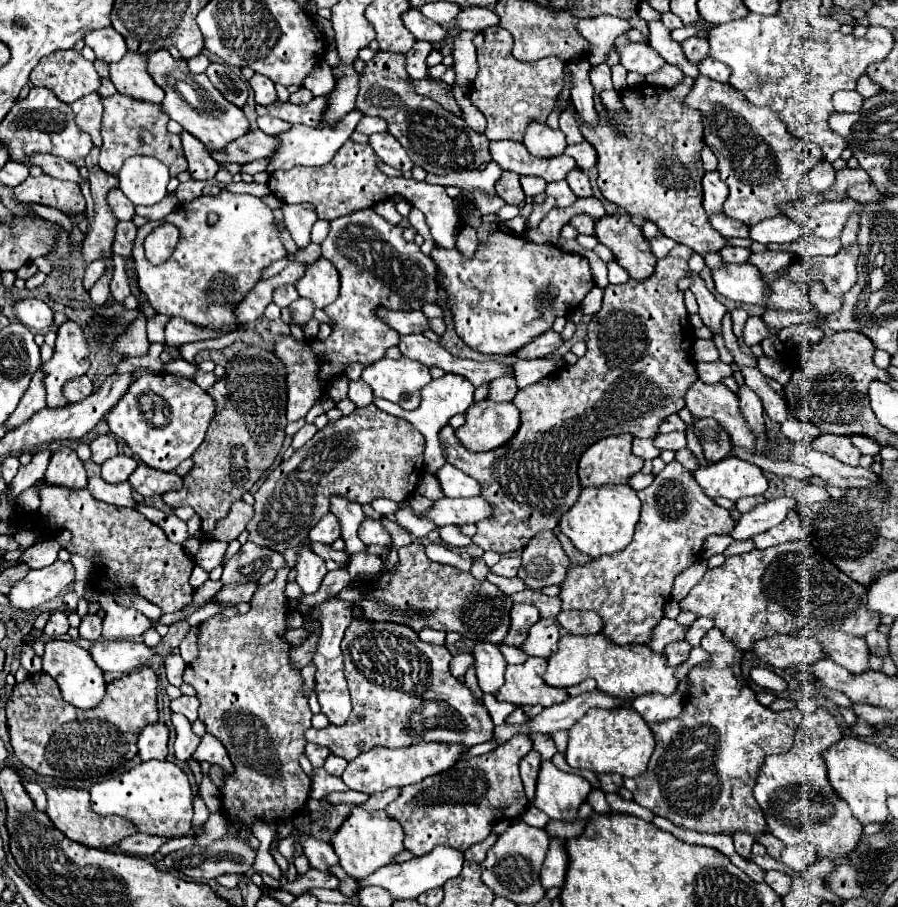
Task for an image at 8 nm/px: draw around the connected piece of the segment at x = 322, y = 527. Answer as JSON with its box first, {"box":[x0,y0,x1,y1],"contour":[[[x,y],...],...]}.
{"box":[309,512,339,544],"contour":[[[329,512],[329,516],[323,516],[323,520],[319,520],[315,524],[315,528],[311,528],[309,538],[311,542],[321,542],[321,544],[333,544],[339,538],[339,520],[335,520],[335,514]]]}

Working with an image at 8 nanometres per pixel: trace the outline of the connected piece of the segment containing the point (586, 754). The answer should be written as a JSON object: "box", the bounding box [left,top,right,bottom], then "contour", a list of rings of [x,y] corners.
{"box":[565,708,655,778],"contour":[[[617,708],[617,710],[589,710],[581,720],[573,724],[569,730],[569,742],[565,760],[573,768],[587,768],[597,774],[621,774],[627,778],[635,778],[647,770],[647,762],[653,754],[655,738],[641,720],[641,716],[633,708]]]}

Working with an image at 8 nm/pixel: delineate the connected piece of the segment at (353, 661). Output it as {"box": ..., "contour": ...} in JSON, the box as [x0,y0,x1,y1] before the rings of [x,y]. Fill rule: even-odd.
{"box":[305,620,493,762],"contour":[[[353,620],[345,630],[345,638],[341,642],[345,678],[351,692],[353,712],[343,726],[327,726],[323,730],[309,728],[305,732],[307,742],[315,742],[319,746],[327,746],[333,754],[345,758],[347,762],[357,758],[361,752],[371,750],[375,746],[399,748],[415,742],[457,742],[463,746],[475,746],[493,738],[493,722],[483,706],[483,702],[457,678],[449,672],[451,654],[445,646],[435,646],[421,642],[419,636],[403,626],[393,622],[361,622]]]}

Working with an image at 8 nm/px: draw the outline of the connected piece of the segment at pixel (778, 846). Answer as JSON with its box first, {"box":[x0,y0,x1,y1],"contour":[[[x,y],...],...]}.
{"box":[757,832,785,860],"contour":[[[763,832],[763,834],[757,836],[757,840],[759,840],[759,844],[763,844],[763,846],[767,848],[767,854],[769,854],[769,856],[773,856],[775,860],[779,860],[781,850],[785,848],[785,844],[783,844],[779,838],[775,838],[775,836],[769,834],[769,832]]]}

